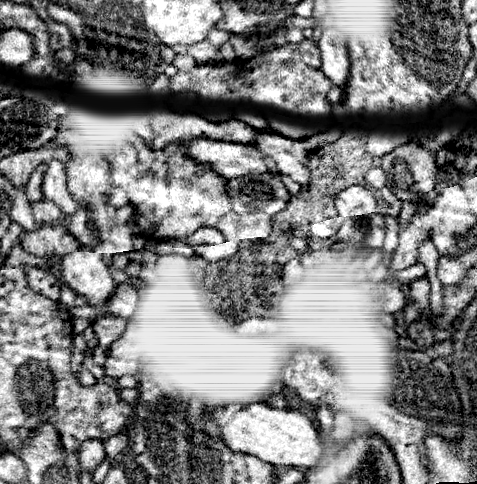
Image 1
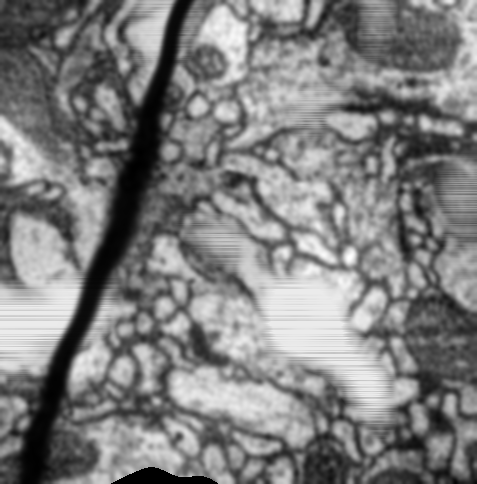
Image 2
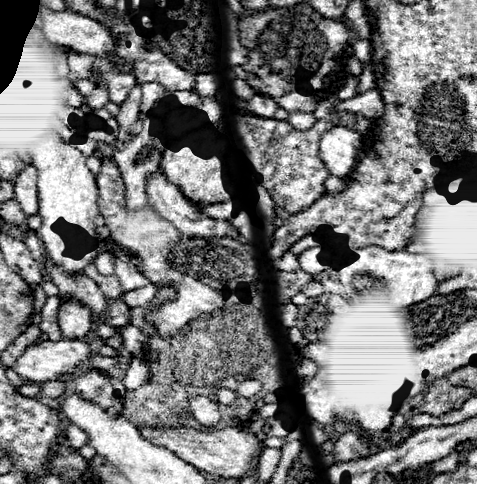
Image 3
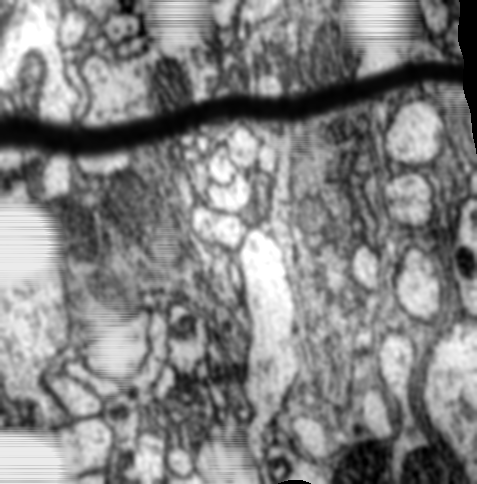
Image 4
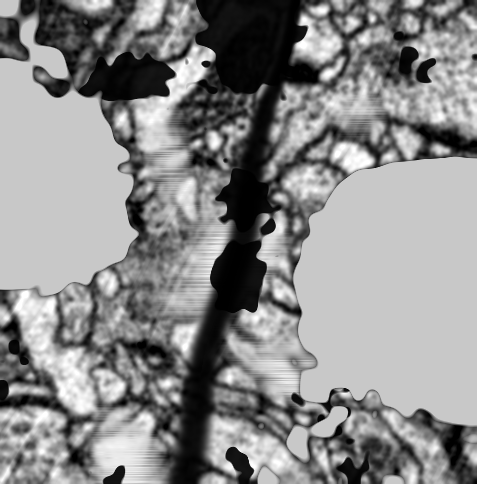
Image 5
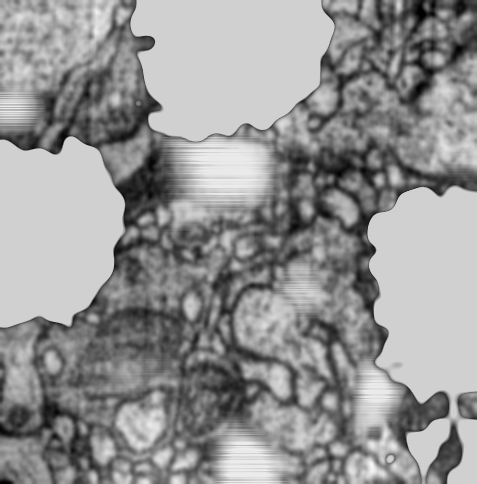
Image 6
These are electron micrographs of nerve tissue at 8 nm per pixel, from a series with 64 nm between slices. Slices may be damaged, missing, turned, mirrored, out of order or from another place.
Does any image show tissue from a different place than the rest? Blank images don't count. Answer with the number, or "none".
4

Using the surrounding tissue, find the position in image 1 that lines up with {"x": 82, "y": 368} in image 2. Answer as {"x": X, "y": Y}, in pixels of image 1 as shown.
{"x": 117, "y": 361}

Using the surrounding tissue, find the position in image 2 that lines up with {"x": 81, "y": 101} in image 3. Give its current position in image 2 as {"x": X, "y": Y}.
{"x": 361, "y": 420}

